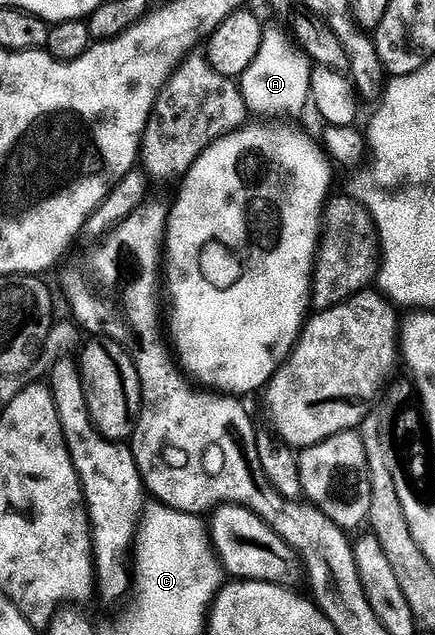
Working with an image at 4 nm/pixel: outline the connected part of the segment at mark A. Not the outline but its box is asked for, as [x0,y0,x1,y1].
[238,29,313,117]

